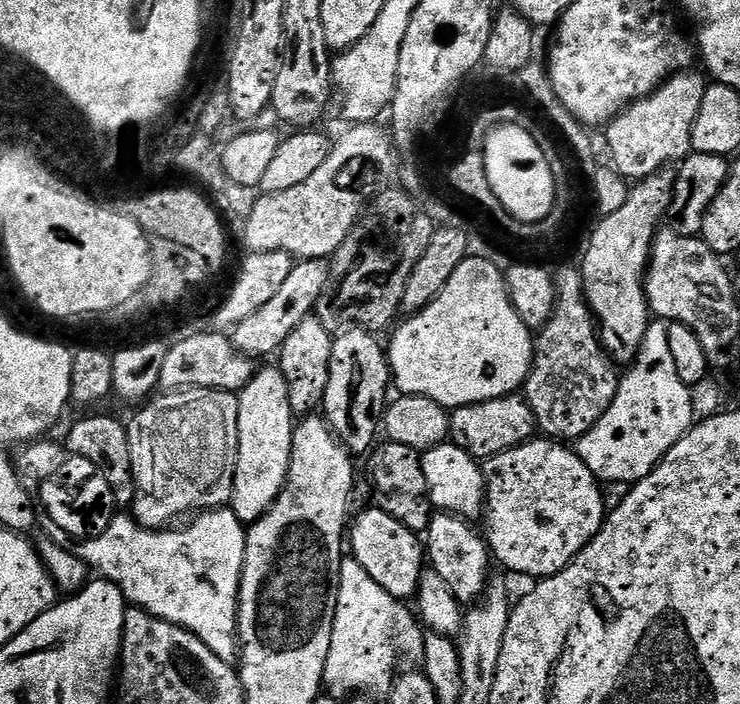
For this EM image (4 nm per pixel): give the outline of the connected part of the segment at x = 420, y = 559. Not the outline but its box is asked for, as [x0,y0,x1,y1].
[350,506,426,602]

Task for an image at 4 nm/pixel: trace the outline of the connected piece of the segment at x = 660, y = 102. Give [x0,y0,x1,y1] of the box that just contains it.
[606,70,708,181]

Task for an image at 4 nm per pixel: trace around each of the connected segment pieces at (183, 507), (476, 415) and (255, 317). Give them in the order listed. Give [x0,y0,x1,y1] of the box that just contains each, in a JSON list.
[[126,388,238,530],[448,394,537,462],[230,259,328,358]]

